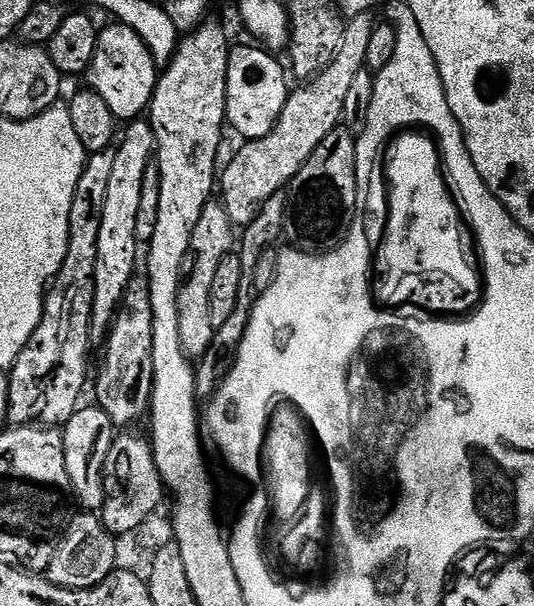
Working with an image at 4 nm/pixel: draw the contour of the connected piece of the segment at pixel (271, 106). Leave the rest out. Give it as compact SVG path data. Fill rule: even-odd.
M250 44L251 46L235 46L232 45L230 47L228 56L227 56L227 120L226 125L228 127L231 126L233 129L236 130L237 133L240 134L240 139L243 140L250 140L252 138L260 138L261 136L265 136L267 133L270 132L272 128L275 127L277 124L277 120L281 116L281 112L285 108L285 104L287 103L287 95L289 93L289 85L287 86L287 78L289 79L288 71L285 69L283 71L283 66L281 63L278 62L276 55L272 53L272 51L264 48L262 45L259 44Z

